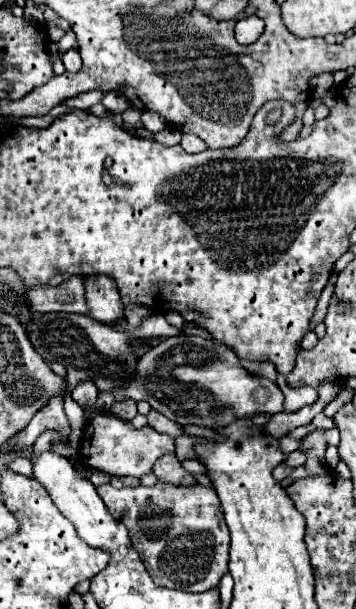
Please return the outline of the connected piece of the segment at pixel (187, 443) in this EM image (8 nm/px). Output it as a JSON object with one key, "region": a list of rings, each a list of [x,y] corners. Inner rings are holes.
{"region":[[[181,435],[175,438],[175,454],[182,461],[186,458],[196,459],[194,446],[197,441],[204,441],[202,437]]]}

